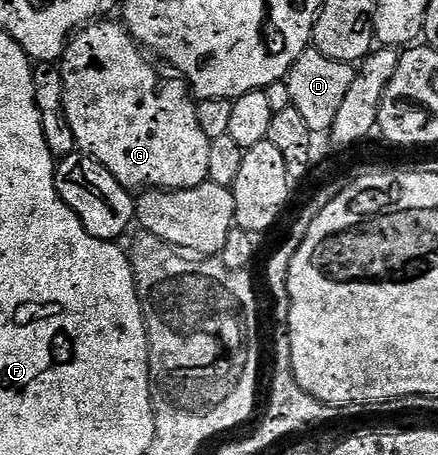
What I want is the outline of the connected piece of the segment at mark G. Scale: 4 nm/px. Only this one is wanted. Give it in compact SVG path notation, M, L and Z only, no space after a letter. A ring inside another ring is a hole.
M103 19L98 23L88 24L80 28L68 40L66 49L63 50L61 68L63 71L63 110L67 116L69 127L75 136L75 144L87 156L97 159L97 163L104 165L126 189L132 191L143 191L152 189L192 189L198 185L208 184L209 181L209 147L211 139L207 138L197 121L196 102L189 96L189 86L186 81L178 76L158 77L155 69L142 57L140 46L132 40L131 34L123 28L122 24L111 22L111 19Z

